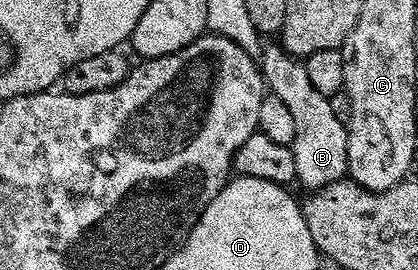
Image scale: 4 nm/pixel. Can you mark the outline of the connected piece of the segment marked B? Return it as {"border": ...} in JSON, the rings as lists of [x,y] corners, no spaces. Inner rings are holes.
{"border":[[[268,45],[261,55],[261,69],[266,89],[277,96],[277,100],[282,100],[289,113],[293,116],[293,121],[297,127],[297,136],[291,145],[293,160],[296,164],[295,176],[298,185],[304,186],[304,191],[314,192],[323,190],[329,184],[337,184],[348,177],[347,169],[349,168],[349,136],[347,127],[338,121],[332,113],[332,107],[329,98],[326,98],[313,84],[309,81],[307,67],[300,59],[293,57],[283,49],[282,45]]]}

